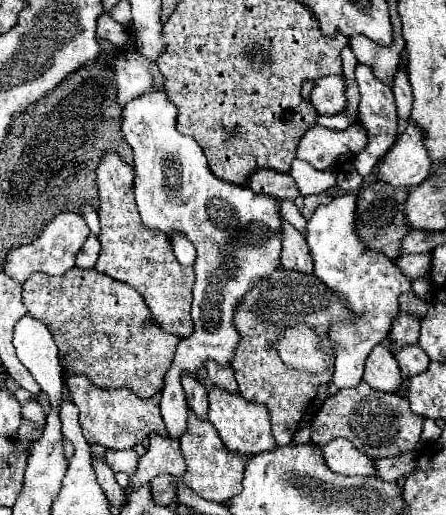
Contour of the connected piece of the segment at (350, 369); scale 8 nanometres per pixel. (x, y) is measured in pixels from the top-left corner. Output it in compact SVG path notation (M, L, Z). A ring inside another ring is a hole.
M347 192L333 198L327 206L319 206L307 222L307 244L313 256L313 274L337 296L345 298L351 318L333 322L329 330L331 348L335 352L335 372L331 384L335 388L353 388L361 382L365 360L377 344L381 344L399 314L399 296L411 292L411 280L399 272L399 266L385 254L363 244L357 234L357 196Z

